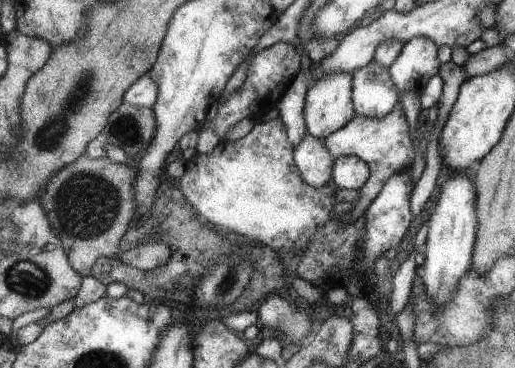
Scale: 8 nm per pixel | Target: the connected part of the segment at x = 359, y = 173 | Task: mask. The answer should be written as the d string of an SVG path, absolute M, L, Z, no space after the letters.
M339 156L332 168L333 183L337 189L363 190L369 178L369 166L357 156Z

